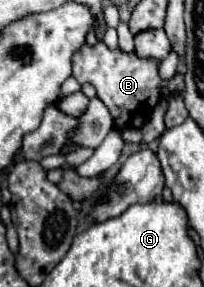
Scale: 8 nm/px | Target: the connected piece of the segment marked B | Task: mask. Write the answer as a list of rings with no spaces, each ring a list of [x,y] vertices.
[[[96,42],[96,46],[84,44],[84,48],[80,48],[80,52],[76,52],[76,56],[72,58],[72,76],[80,84],[88,82],[96,88],[98,98],[106,104],[114,118],[116,130],[142,128],[160,104],[164,90],[170,92],[168,108],[164,114],[166,128],[174,128],[188,118],[188,110],[184,106],[184,74],[176,72],[170,80],[164,80],[160,76],[160,64],[156,64],[156,60],[140,58],[136,56],[136,52],[124,52],[120,48],[110,50],[104,42]]]

